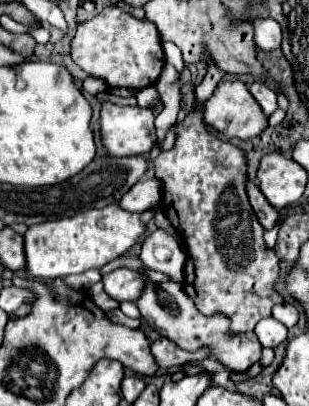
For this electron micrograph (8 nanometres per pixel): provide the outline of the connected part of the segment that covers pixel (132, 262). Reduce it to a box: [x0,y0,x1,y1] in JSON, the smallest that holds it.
[99,257,145,275]

